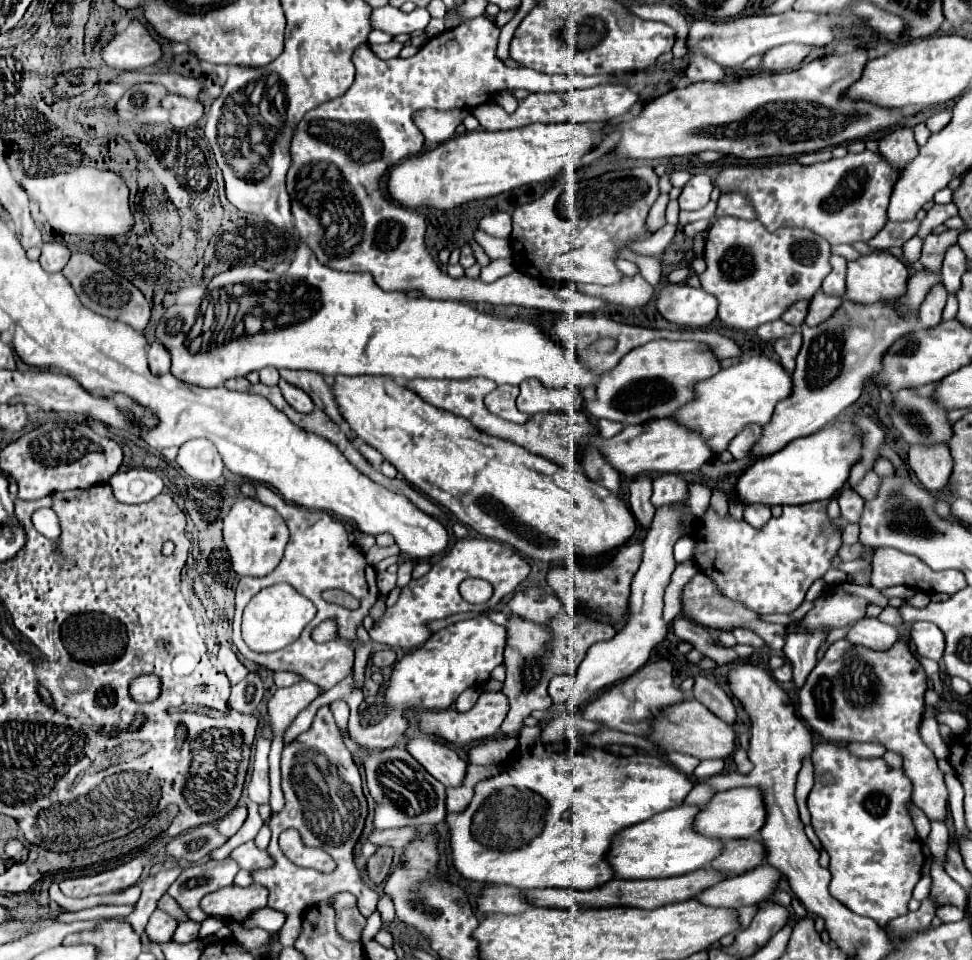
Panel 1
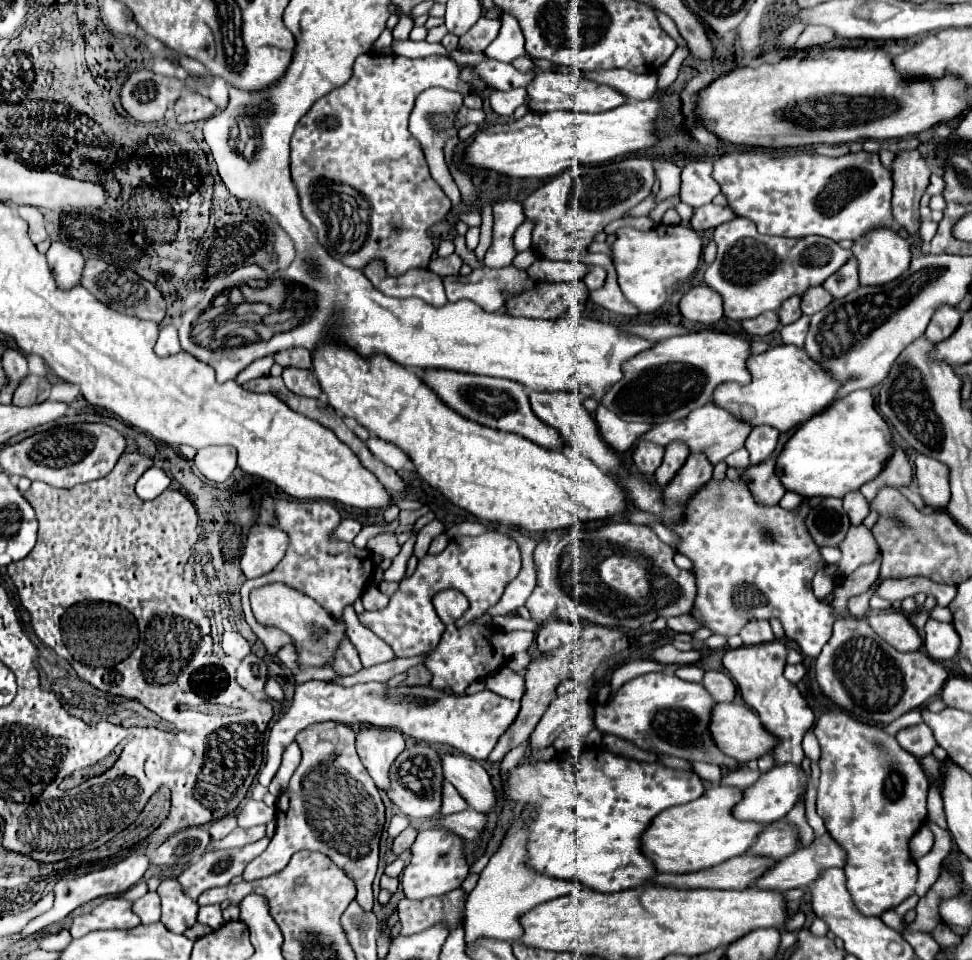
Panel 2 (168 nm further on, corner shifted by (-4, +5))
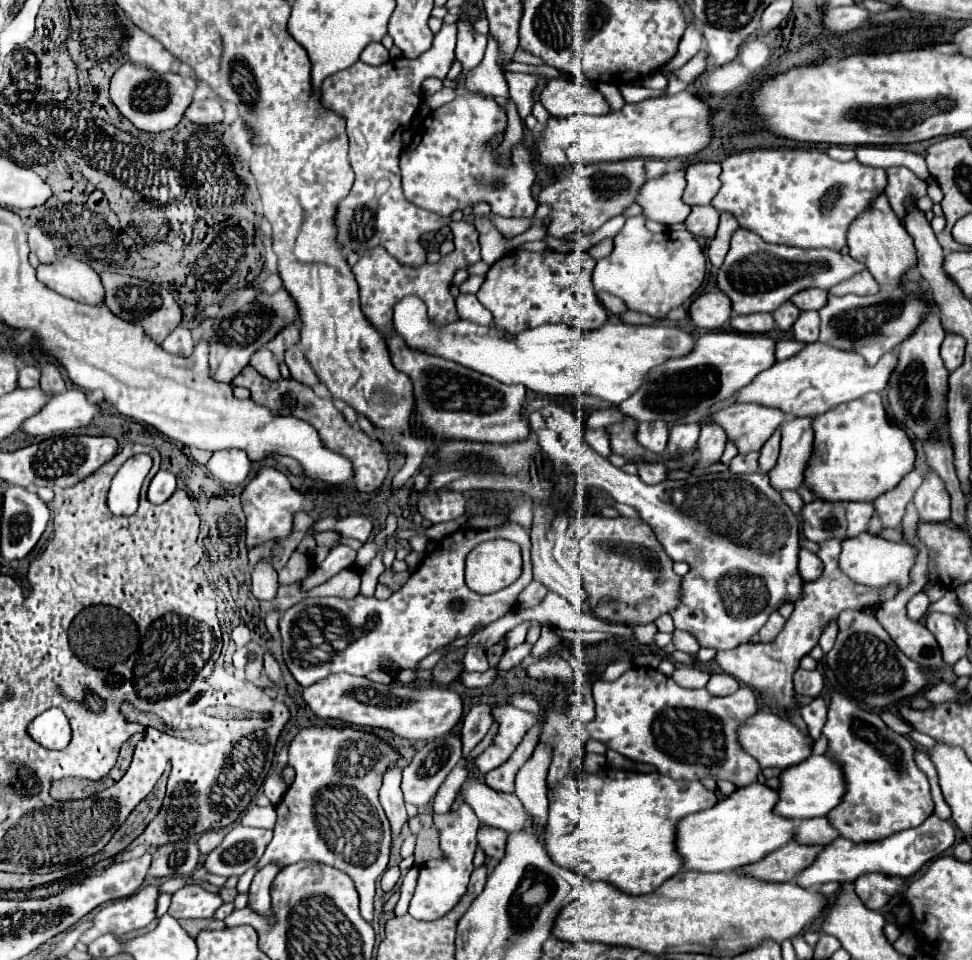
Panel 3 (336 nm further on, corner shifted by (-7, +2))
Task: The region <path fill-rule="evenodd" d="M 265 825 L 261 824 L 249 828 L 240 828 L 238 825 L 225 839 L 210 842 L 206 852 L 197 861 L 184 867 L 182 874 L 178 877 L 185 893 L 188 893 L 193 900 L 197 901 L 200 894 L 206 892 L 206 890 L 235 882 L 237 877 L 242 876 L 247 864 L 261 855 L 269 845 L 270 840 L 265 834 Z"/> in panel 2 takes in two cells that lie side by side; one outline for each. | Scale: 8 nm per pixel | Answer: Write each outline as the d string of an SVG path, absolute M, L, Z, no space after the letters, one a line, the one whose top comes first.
M261 824L249 828L240 828L238 825L225 839L210 842L206 852L211 851L211 849L239 848L257 842L257 840L266 836L265 825Z
M267 836L239 848L211 849L197 861L184 867L178 881L185 893L197 901L200 894L221 887L242 876L247 864L261 855L269 845Z

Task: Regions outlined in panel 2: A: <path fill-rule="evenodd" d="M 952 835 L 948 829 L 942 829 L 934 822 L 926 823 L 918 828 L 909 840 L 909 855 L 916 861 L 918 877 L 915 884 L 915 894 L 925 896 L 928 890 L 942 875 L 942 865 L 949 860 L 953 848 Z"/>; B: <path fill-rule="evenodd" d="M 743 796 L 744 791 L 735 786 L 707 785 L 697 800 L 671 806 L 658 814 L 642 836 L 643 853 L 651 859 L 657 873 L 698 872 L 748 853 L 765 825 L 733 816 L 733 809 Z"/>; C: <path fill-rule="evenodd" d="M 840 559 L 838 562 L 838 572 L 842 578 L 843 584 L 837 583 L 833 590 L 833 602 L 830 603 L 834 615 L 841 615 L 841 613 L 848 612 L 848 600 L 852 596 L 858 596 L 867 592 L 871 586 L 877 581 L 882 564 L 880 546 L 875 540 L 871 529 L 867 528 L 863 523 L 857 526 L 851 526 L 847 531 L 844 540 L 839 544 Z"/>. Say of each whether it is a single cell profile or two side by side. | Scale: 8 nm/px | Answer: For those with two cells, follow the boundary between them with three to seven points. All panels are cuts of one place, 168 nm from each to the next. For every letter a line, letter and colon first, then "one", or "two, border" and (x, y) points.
A: two, border (926, 823), (933, 834), (933, 845), (928, 852), (916, 861)
B: one
C: two, border (880, 558), (861, 565), (855, 571), (842, 578)

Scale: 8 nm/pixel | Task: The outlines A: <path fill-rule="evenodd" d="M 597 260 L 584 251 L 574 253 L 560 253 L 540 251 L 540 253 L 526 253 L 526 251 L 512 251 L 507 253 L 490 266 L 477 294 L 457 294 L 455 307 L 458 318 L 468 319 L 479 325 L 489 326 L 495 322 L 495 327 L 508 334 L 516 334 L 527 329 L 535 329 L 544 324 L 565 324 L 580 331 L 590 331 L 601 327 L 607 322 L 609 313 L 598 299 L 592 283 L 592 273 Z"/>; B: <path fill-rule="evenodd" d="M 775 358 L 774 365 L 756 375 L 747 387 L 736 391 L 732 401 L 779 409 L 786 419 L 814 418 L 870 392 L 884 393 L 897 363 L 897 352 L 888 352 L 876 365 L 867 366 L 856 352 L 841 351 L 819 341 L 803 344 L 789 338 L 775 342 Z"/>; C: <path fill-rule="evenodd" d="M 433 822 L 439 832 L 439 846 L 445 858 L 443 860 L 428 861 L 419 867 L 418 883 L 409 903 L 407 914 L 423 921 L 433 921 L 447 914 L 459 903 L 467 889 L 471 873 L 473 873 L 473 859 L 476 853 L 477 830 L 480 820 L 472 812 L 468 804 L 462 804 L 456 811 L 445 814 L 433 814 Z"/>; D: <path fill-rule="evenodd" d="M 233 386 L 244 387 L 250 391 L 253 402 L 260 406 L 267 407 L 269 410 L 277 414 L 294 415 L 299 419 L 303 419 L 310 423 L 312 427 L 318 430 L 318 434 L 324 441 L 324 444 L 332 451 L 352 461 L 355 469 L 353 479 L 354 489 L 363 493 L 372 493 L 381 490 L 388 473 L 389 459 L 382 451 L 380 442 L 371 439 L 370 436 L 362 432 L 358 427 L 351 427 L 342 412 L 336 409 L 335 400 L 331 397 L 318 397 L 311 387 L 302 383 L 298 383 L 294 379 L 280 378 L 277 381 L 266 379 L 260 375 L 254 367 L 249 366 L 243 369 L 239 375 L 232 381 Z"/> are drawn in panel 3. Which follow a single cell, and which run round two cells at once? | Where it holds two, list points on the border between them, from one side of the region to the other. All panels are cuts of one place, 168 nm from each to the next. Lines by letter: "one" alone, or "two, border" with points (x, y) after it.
A: two, border (477, 294), (476, 297), (491, 312), (493, 321)
B: two, border (804, 344), (793, 354), (777, 360)
C: one
D: one

